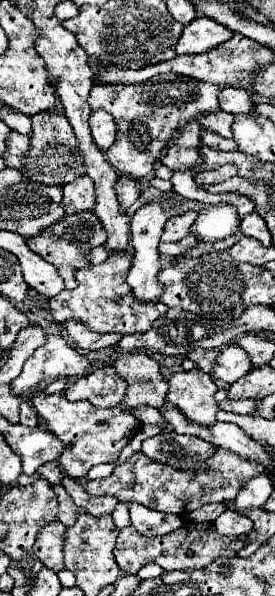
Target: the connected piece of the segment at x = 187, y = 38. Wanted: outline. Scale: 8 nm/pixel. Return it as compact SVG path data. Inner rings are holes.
M201 17L191 21L183 29L181 39L177 43L177 53L191 53L191 55L207 53L217 45L225 43L229 37L233 37L233 31L229 31L227 27L221 27L213 19Z

